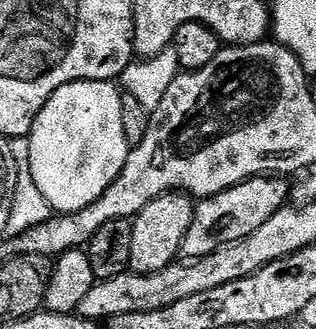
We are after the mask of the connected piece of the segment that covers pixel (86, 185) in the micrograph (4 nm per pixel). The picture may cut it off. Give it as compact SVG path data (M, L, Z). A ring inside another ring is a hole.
M84 80L59 86L29 131L31 178L54 213L78 212L99 198L119 178L130 154L123 138L122 89L108 80Z

